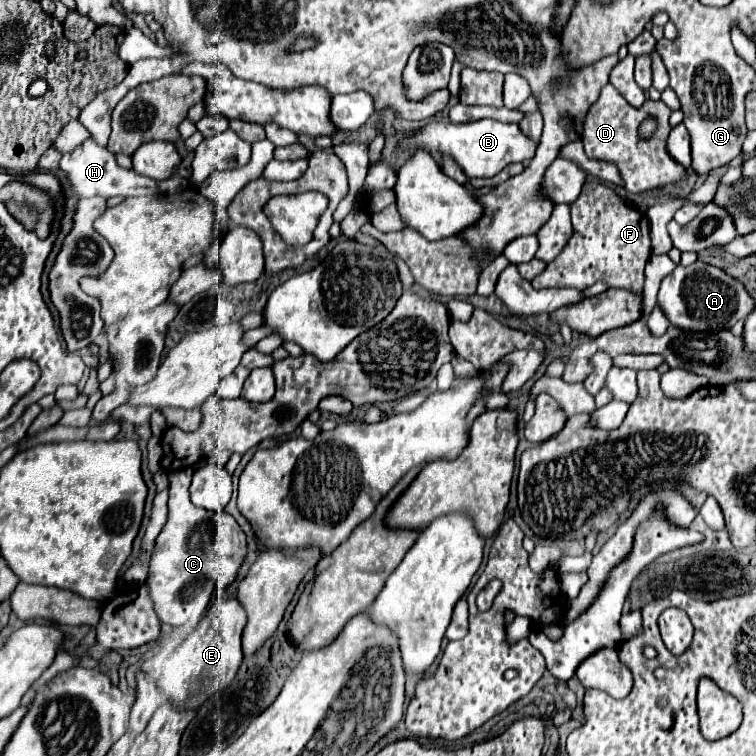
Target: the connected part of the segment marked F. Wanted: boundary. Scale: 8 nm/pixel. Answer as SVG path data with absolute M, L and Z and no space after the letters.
M588 181L580 197L570 203L572 237L562 253L546 265L544 273L532 281L534 289L548 287L590 287L596 281L606 281L610 287L622 287L628 291L642 291L644 267L650 259L650 223L648 217L628 207L610 187L604 183Z

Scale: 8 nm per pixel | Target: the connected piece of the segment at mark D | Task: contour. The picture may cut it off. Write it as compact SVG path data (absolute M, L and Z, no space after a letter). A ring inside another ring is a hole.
M608 83L602 87L598 101L590 107L588 117L585 118L584 137L582 137L584 151L592 159L616 163L626 183L624 189L628 193L638 195L668 183L676 183L684 179L686 171L678 163L672 163L672 157L666 153L666 139L670 133L670 125L668 125L670 113L672 111L664 107L662 101L656 103L650 99L640 109L636 109ZM648 117L656 117L656 133L652 135L652 139L642 139L638 129L640 129L640 123Z

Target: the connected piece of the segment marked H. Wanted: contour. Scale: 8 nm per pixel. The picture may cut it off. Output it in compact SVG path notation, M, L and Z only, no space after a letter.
M86 139L84 143L80 143L80 147L76 147L70 153L64 153L62 161L60 161L60 169L68 175L74 191L80 197L114 197L114 195L122 195L122 197L142 197L142 195L156 195L158 193L158 183L154 179L142 177L134 171L126 171L116 163L114 153L110 153L106 147L100 147L94 139Z

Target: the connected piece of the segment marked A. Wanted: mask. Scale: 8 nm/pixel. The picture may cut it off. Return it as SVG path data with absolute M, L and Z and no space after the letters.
M696 261L690 267L678 265L664 277L658 293L658 305L676 327L684 327L686 331L720 331L732 327L740 319L746 319L754 309L754 299L738 279L718 267Z

